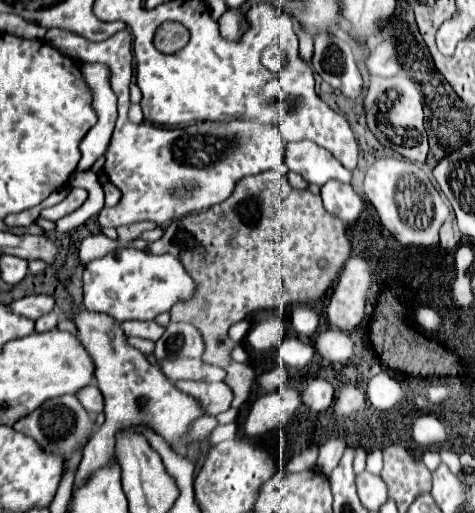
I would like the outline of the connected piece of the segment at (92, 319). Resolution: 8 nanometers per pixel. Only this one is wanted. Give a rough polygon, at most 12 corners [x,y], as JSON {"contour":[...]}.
{"contour":[[104,314],[74,316],[94,362],[106,422],[88,438],[74,484],[114,458],[116,432],[148,426],[174,452],[200,404],[126,344]]}

